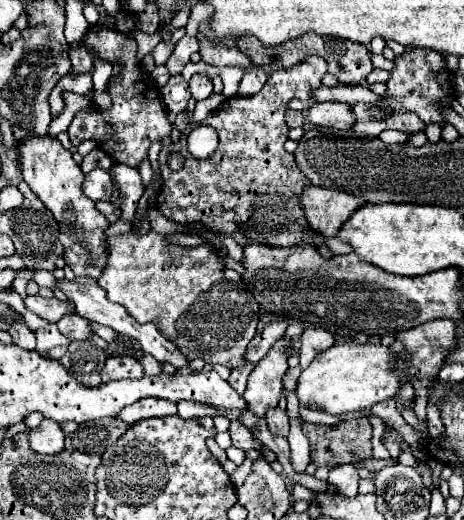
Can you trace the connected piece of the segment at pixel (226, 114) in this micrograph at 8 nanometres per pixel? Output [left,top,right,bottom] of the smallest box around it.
[156,57,332,257]

